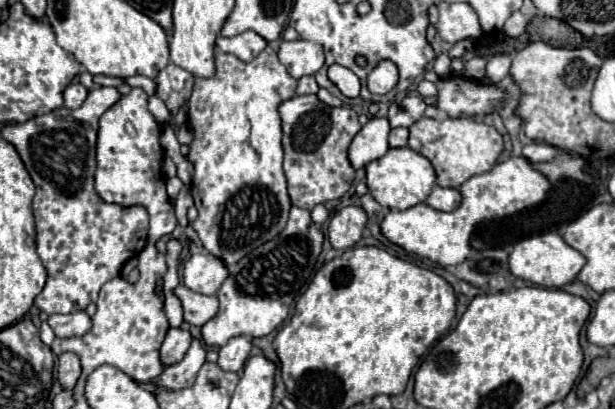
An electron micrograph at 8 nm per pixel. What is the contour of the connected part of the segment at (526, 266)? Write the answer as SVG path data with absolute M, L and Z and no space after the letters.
M554 230L519 240L519 244L515 244L513 252L509 254L509 272L525 282L531 282L543 288L561 288L573 282L583 266L585 266L585 258L575 248L567 246L562 235Z

